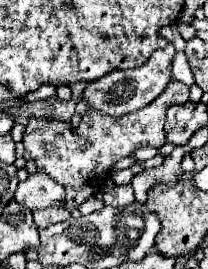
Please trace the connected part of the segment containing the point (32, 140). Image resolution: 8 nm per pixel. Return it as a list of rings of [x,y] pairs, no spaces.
[[[171,78],[165,92],[161,92],[161,96],[153,100],[153,104],[145,106],[141,112],[135,112],[135,114],[111,118],[99,112],[85,112],[77,128],[59,120],[53,122],[53,120],[31,118],[23,134],[25,160],[33,160],[37,164],[37,170],[49,174],[57,184],[65,188],[65,194],[67,194],[63,208],[53,206],[53,208],[33,212],[35,226],[49,228],[51,224],[69,220],[71,210],[79,208],[79,204],[85,202],[93,192],[101,190],[101,178],[109,172],[109,168],[119,158],[129,156],[133,150],[143,146],[153,146],[153,148],[163,146],[165,144],[165,134],[163,134],[165,112],[171,104],[183,104],[187,102],[187,98],[189,98],[189,86]]]

